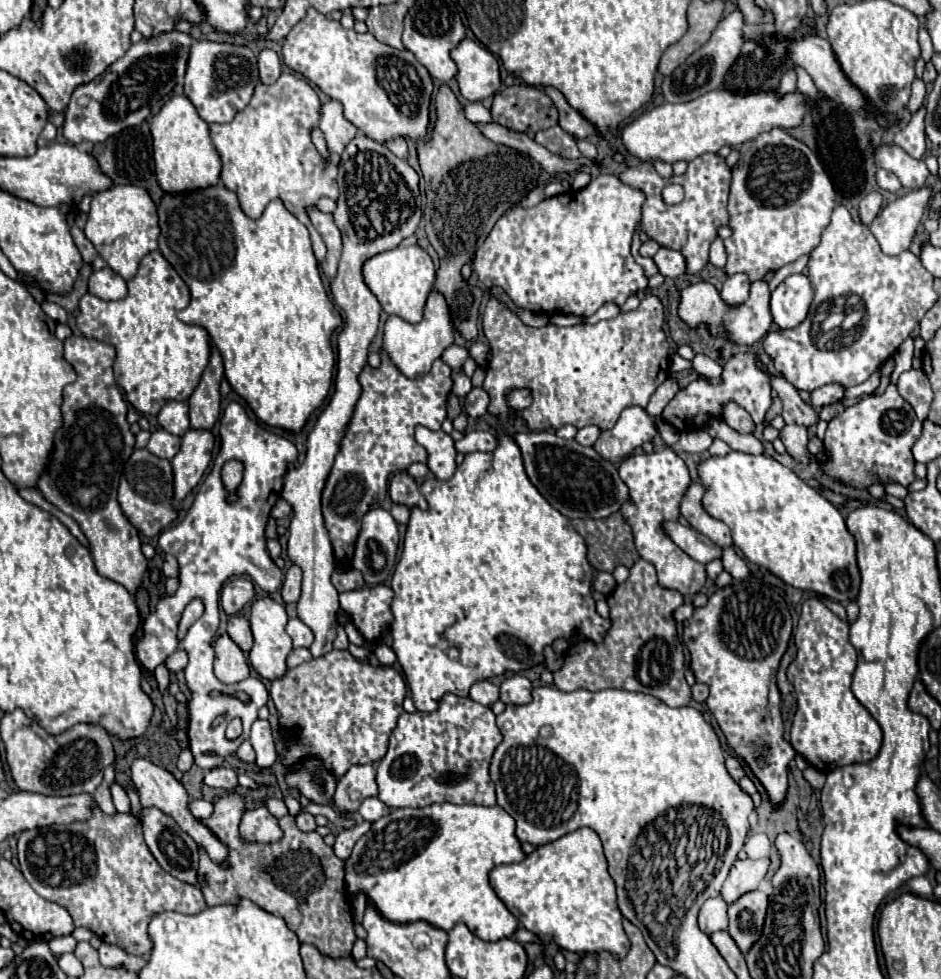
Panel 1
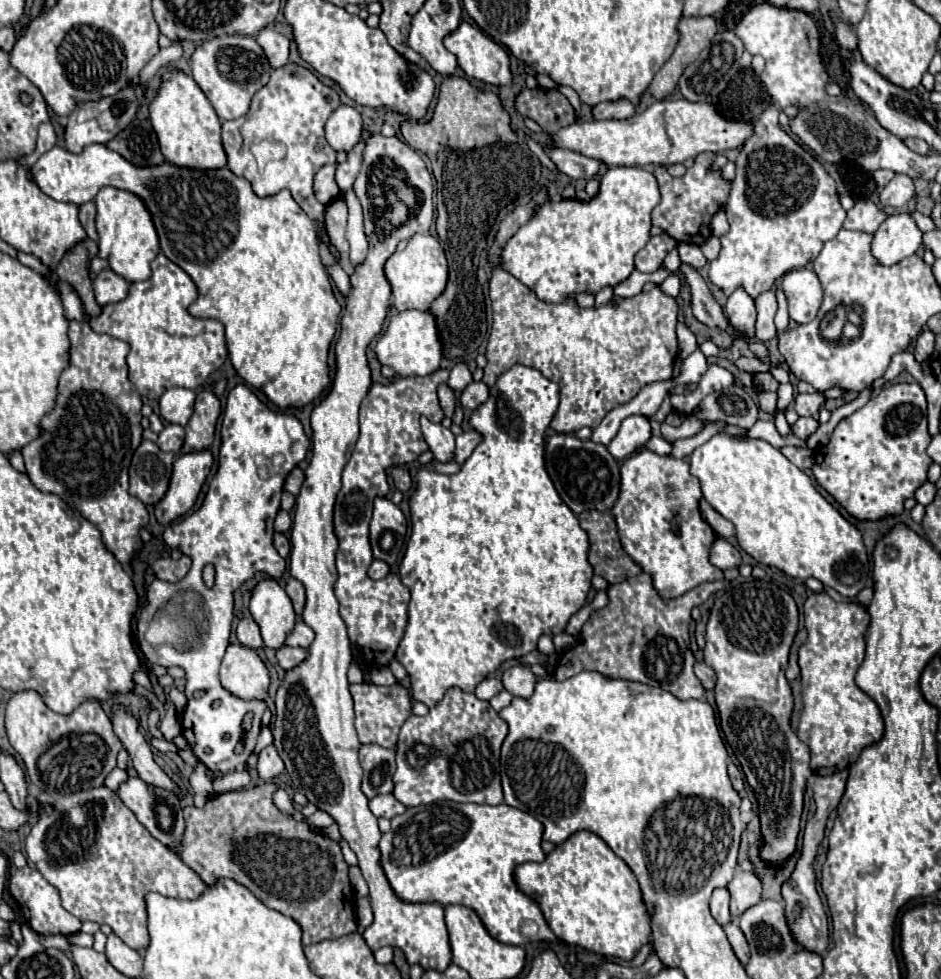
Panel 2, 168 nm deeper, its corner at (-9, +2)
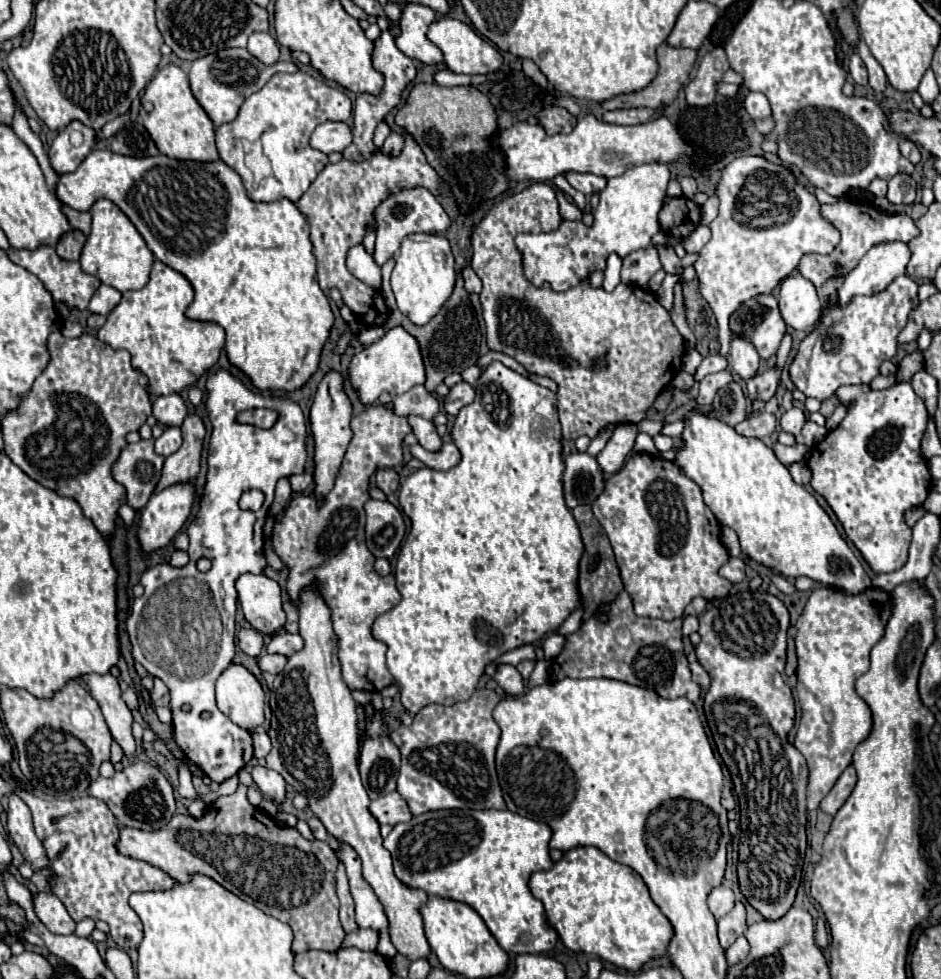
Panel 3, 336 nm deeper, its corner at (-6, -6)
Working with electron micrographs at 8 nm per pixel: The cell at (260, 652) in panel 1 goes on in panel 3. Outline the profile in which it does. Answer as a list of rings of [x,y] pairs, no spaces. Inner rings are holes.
[[[242,574],[236,582],[238,602],[246,620],[262,634],[274,636],[286,624],[280,586],[264,574]]]

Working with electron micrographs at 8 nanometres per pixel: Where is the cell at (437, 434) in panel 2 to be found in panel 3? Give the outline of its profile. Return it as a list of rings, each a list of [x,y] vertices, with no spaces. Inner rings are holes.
[[[410,416],[408,422],[422,448],[426,448],[430,452],[438,452],[442,448],[442,438],[438,436],[436,426],[430,420],[424,420],[422,416]]]

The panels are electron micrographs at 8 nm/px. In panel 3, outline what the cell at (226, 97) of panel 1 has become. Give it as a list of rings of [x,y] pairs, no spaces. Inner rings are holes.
[[[226,48],[216,54],[208,54],[204,58],[198,58],[192,62],[190,68],[190,88],[200,106],[206,110],[214,126],[222,126],[226,122],[232,122],[238,116],[238,110],[242,102],[252,96],[254,92],[262,90],[264,84],[280,70],[286,68],[282,62],[274,66],[262,64],[258,58],[254,58],[246,48]]]

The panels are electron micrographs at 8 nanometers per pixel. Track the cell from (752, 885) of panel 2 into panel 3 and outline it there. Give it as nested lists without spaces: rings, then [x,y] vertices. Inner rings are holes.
[[[736,902],[734,908],[718,920],[718,938],[722,948],[730,946],[730,942],[734,942],[734,938],[742,936],[746,930],[746,908],[742,902]]]

